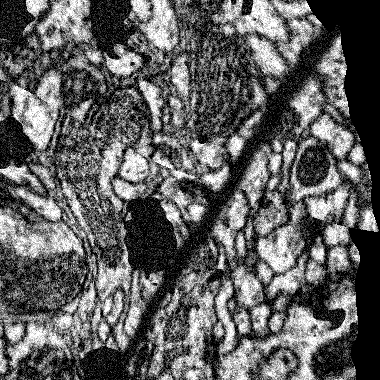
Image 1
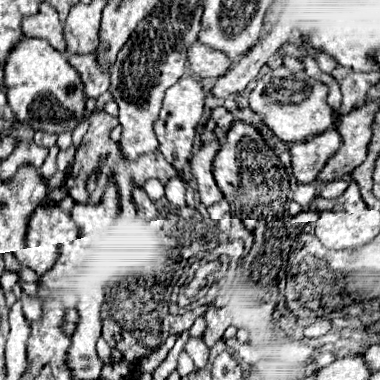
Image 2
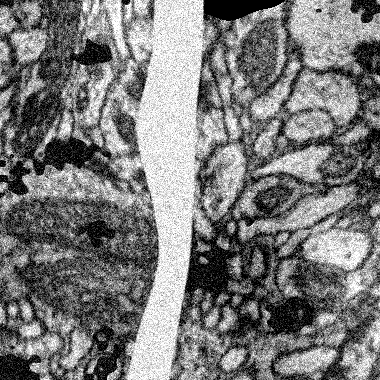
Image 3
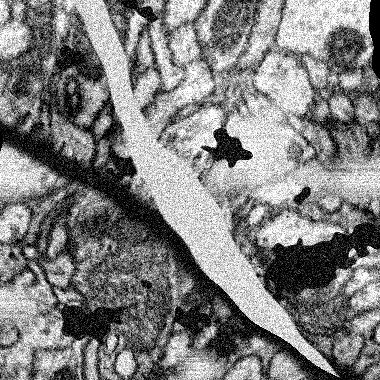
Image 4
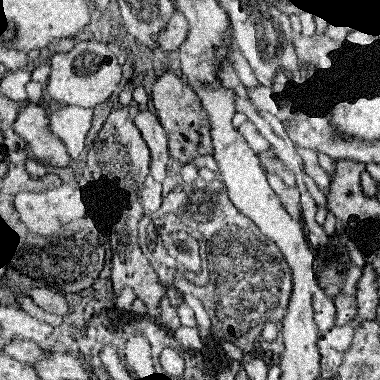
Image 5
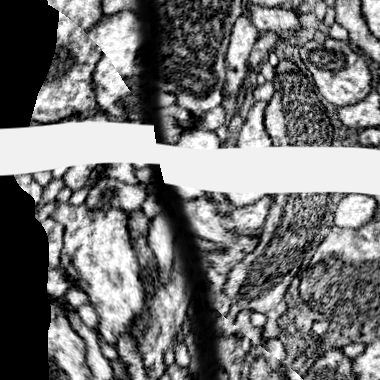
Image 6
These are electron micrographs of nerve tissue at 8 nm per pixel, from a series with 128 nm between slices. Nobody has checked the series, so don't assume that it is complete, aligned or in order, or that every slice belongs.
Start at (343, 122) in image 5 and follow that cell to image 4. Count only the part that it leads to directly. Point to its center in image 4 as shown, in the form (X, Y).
(3, 100)

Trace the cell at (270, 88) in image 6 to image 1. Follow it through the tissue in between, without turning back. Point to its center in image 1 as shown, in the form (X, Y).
(159, 138)

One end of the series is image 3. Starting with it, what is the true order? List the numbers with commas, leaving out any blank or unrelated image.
3, 4, 5, 2, 6, 1

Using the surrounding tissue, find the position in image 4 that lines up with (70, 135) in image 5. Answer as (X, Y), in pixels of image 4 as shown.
(301, 154)

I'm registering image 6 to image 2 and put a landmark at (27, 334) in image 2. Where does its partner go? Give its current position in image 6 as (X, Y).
(105, 375)

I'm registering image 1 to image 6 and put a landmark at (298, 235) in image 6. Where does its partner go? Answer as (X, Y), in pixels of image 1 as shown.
(98, 219)

